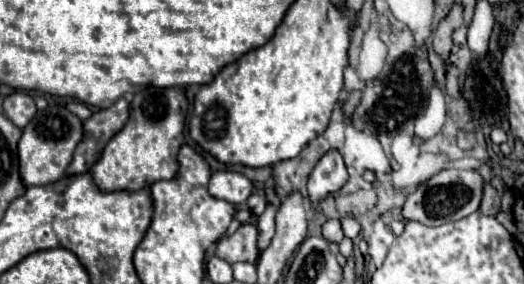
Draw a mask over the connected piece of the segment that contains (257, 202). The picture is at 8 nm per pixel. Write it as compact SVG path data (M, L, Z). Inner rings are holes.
M250 195L250 199L246 201L246 205L248 205L248 209L258 217L258 215L262 215L264 209L266 209L266 199L260 197L260 195Z

